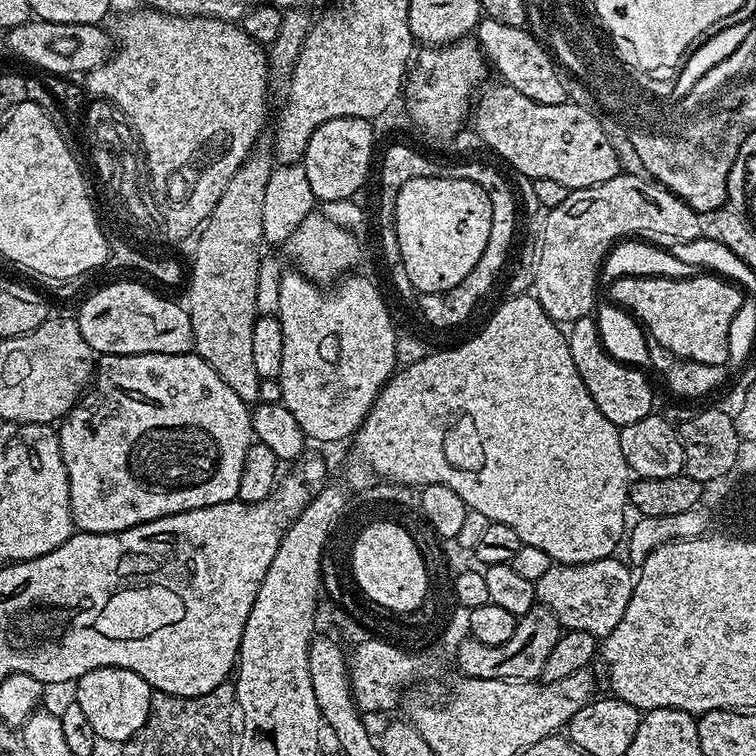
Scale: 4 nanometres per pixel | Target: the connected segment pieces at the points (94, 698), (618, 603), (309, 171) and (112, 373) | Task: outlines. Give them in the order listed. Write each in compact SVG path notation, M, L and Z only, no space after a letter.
M125 668L90 670L90 674L82 674L82 678L75 681L74 688L76 688L74 703L82 706L87 721L93 726L94 734L101 741L128 741L144 728L148 716L154 709L152 703L154 689L141 676L134 674L134 670Z
M620 558L585 564L553 563L552 568L534 583L537 601L556 615L561 629L586 631L587 634L603 638L612 633L614 626L622 622L622 614L626 614L626 606L632 597L634 572Z
M353 116L322 122L322 126L318 126L314 134L310 134L310 142L304 151L302 165L317 201L351 200L356 196L355 192L368 180L368 171L371 168L373 171L374 168L372 138L373 121Z
M194 351L182 354L100 356L90 387L76 401L67 416L59 421L58 431L62 462L66 466L66 478L70 482L72 522L79 531L90 534L121 532L163 516L173 516L179 512L189 512L206 506L218 506L235 500L238 494L238 481L242 479L242 462L246 460L246 450L250 450L250 446L254 443L252 414L249 405L244 403L242 398L238 398L230 386L226 386L226 382Z

